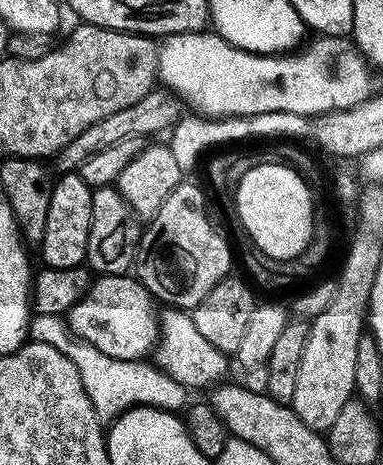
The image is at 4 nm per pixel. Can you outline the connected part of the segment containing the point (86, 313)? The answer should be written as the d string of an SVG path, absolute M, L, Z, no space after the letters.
M130 274L98 276L66 314L71 334L107 357L136 361L146 358L159 340L155 301L139 280Z

